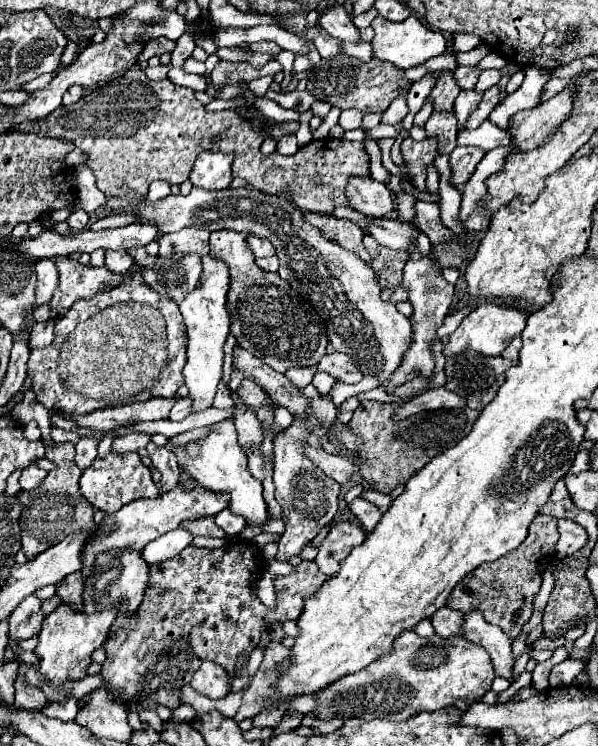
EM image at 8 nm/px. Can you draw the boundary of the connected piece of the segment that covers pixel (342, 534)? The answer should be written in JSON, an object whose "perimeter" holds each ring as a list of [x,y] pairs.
{"perimeter":[[[340,521],[334,523],[330,533],[326,535],[326,539],[322,541],[318,555],[314,559],[314,563],[318,565],[318,569],[324,575],[336,575],[340,561],[344,557],[348,557],[348,553],[360,545],[366,539],[366,531],[362,531],[360,525],[352,523],[352,521]]]}

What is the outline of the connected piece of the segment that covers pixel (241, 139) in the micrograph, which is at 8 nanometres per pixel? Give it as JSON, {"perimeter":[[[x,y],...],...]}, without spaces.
{"perimeter":[[[132,67],[126,75],[104,83],[74,105],[58,107],[58,111],[50,113],[42,125],[22,123],[18,129],[64,137],[80,147],[88,155],[86,165],[94,171],[98,189],[104,195],[128,195],[130,191],[146,195],[148,185],[156,179],[170,185],[184,183],[190,177],[198,153],[214,149],[214,143],[210,141],[214,135],[220,137],[216,143],[218,151],[234,153],[234,177],[242,177],[252,189],[270,195],[290,191],[296,207],[314,213],[332,215],[336,205],[348,205],[344,195],[348,177],[370,175],[368,153],[358,141],[328,137],[300,147],[294,157],[280,153],[262,155],[262,135],[258,135],[258,131],[254,131],[254,127],[250,127],[236,111],[210,113],[196,101],[194,89],[178,87],[168,79],[148,81],[140,67]]]}

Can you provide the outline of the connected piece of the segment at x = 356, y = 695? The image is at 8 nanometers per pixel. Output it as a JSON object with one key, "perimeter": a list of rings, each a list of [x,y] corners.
{"perimeter":[[[404,631],[394,641],[390,655],[382,655],[382,659],[358,671],[358,675],[346,675],[346,679],[338,679],[338,683],[332,683],[326,691],[318,691],[312,713],[318,719],[360,717],[370,721],[382,717],[402,721],[424,711],[444,709],[458,699],[474,703],[490,691],[494,677],[488,653],[476,643],[462,637],[452,637],[442,643],[440,637],[426,639],[414,631]]]}

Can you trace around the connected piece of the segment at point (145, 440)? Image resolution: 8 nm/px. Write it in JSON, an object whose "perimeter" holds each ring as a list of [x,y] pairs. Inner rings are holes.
{"perimeter":[[[132,431],[132,433],[126,433],[126,435],[122,435],[122,437],[116,437],[116,439],[114,439],[114,445],[112,445],[112,451],[114,451],[114,453],[140,451],[140,449],[144,449],[148,443],[150,443],[150,435],[148,435],[148,433]]]}

